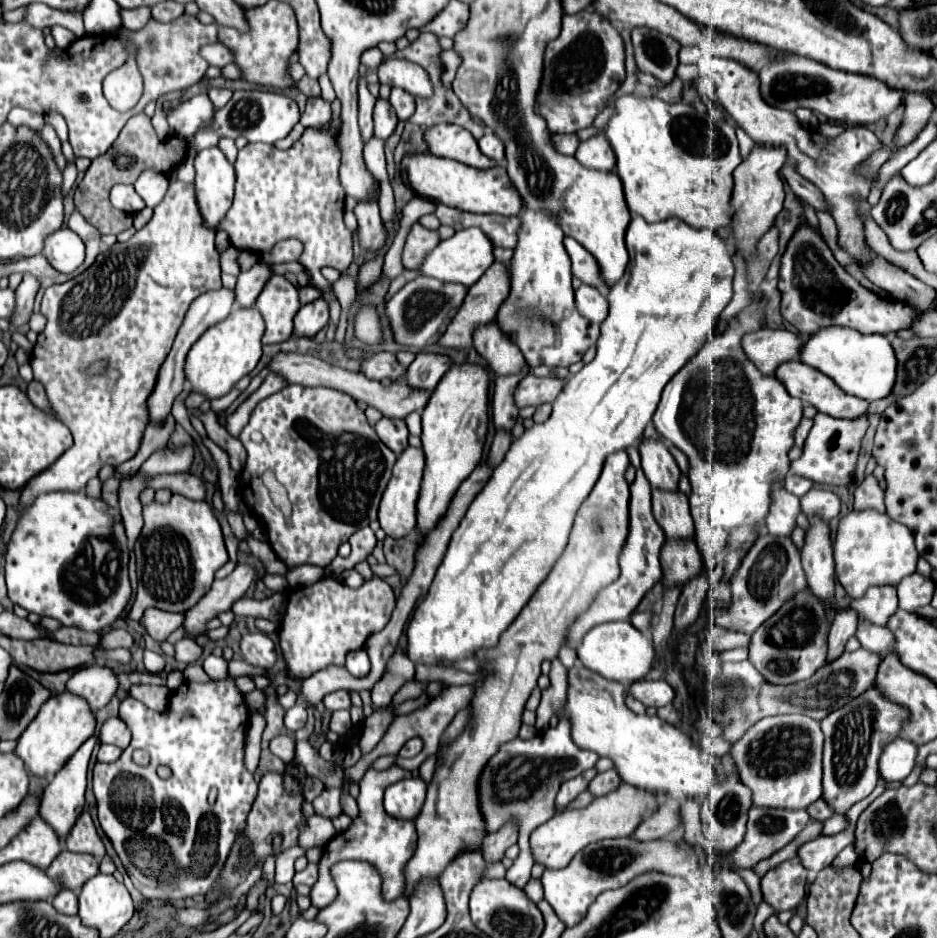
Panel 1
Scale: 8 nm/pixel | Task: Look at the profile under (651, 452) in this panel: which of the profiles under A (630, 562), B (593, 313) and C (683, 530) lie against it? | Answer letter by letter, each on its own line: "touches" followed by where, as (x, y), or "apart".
A: touches (646, 478)
B: apart
C: touches (664, 491)

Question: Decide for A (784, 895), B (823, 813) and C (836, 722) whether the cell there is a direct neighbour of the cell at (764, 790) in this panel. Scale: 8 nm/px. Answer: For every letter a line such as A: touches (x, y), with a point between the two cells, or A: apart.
A: apart
B: touches (813, 803)
C: touches (821, 758)

